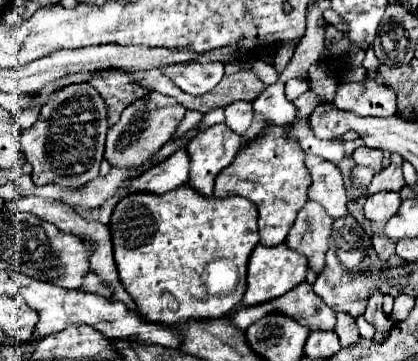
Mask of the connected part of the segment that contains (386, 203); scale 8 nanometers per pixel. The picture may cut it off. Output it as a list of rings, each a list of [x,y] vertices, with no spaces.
[[[378,192],[370,196],[364,204],[364,214],[370,222],[388,222],[400,208],[400,194],[398,192]]]

